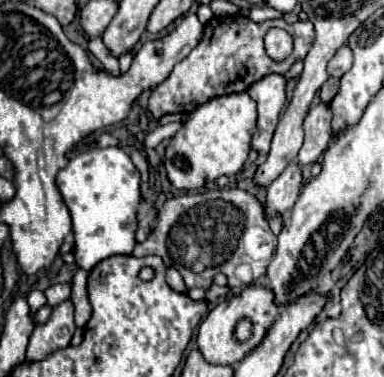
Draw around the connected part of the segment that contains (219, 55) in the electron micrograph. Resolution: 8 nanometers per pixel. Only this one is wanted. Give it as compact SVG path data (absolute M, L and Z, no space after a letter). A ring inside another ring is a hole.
M214 16L204 26L204 36L202 36L200 44L184 60L180 60L174 66L174 70L166 82L162 82L160 86L156 86L152 90L152 94L148 98L148 110L158 120L166 114L176 114L176 112L188 114L188 112L196 110L200 104L204 104L212 98L218 98L218 96L246 92L260 78L268 76L268 74L286 74L296 60L304 60L314 42L314 36L316 36L316 30L310 20L304 20L304 22L298 20L294 24L288 24L280 18L280 20L266 20L266 22L258 24L246 16ZM272 26L284 28L294 38L294 50L292 50L290 58L280 64L274 62L272 58L268 58L268 54L264 50L264 36Z

